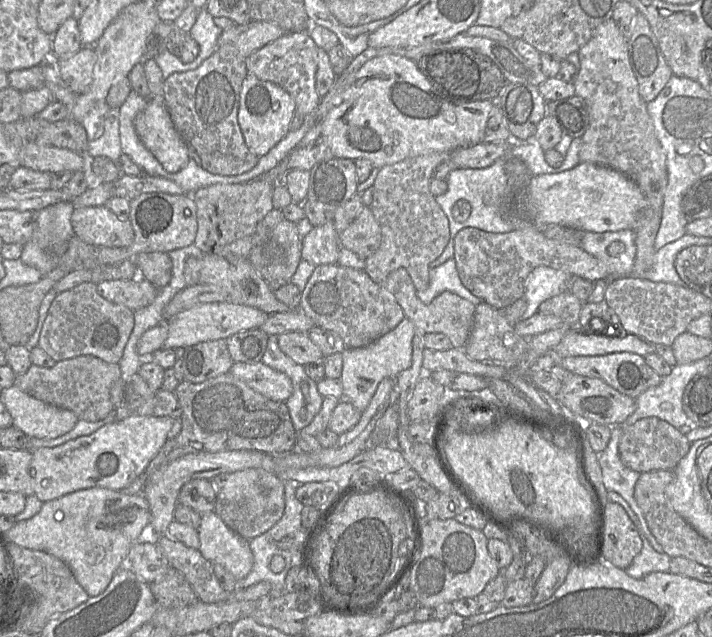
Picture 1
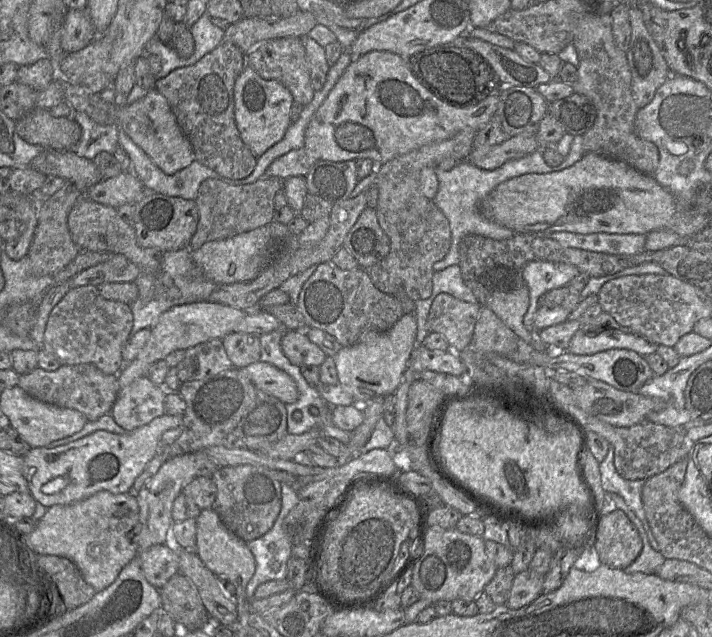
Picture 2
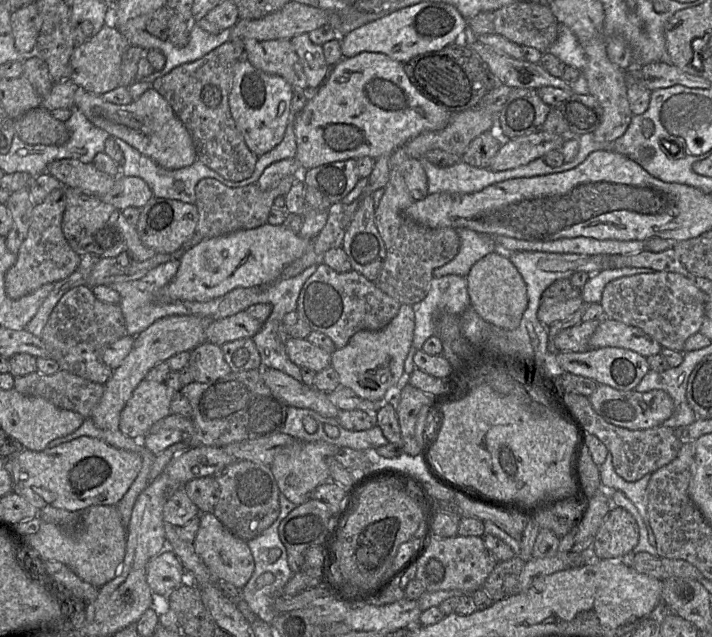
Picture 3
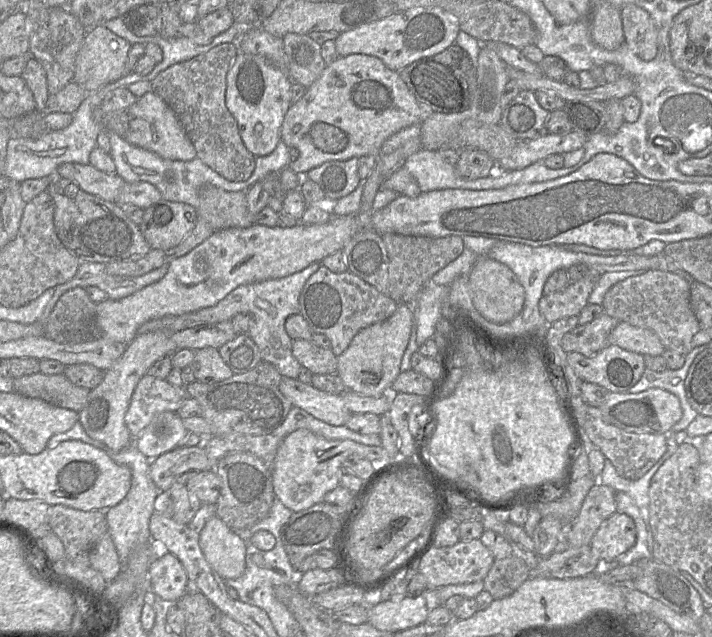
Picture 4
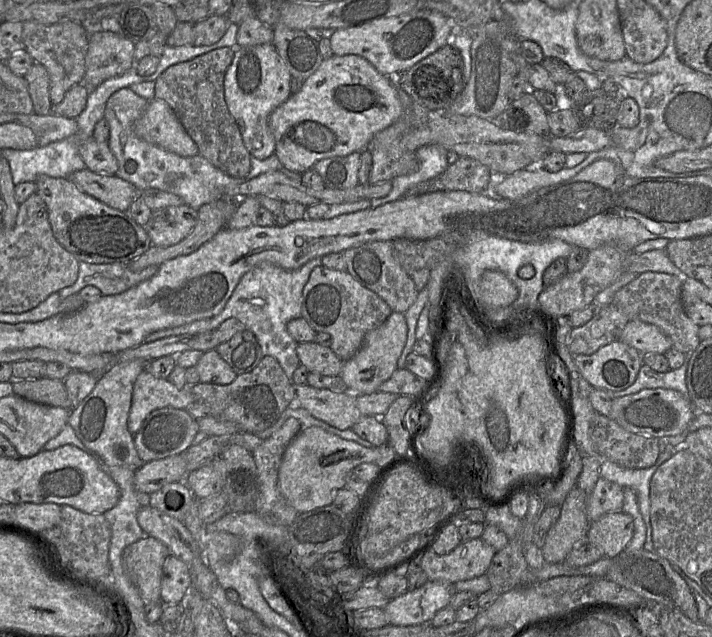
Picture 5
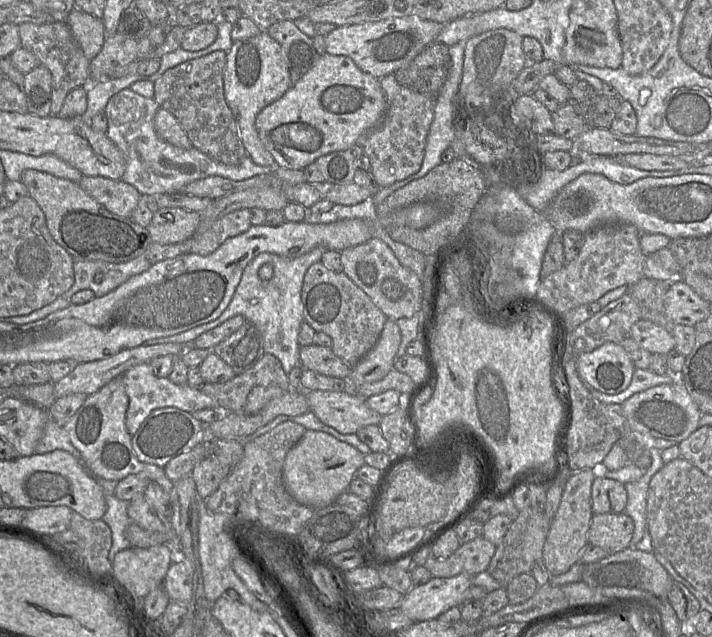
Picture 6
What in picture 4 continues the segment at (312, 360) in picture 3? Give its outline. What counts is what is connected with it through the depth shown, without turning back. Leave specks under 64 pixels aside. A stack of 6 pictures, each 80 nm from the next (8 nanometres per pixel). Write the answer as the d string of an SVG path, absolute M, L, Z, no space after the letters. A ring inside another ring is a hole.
M293 340L292 354L299 364L312 374L335 374L337 372L337 356L330 348L317 346L311 340Z

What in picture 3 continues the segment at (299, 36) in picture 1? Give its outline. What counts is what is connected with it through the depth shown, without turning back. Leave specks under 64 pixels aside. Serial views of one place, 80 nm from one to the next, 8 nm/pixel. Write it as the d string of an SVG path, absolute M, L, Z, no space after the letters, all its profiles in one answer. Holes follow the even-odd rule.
M290 40L253 42L244 48L244 58L258 70L284 78L292 88L307 89L307 80Z

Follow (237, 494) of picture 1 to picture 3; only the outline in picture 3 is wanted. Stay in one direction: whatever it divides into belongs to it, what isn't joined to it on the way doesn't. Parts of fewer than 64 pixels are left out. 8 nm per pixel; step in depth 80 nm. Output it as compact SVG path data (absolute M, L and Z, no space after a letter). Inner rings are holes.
M237 459L213 475L219 485L214 515L235 536L248 541L266 530L279 514L279 489L270 465Z

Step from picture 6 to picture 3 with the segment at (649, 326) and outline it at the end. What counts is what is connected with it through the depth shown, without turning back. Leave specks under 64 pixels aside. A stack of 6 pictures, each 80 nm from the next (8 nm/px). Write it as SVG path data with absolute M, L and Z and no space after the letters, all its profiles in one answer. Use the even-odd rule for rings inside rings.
M603 317L590 337L589 349L619 347L632 350L644 357L659 354L662 346L640 328Z

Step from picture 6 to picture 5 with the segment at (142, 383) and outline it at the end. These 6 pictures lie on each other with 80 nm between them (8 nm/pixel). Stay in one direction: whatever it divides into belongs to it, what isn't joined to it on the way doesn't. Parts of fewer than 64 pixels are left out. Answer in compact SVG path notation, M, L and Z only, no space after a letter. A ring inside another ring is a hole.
M148 364L145 367L145 369L138 375L133 385L131 407L130 407L128 422L127 422L128 430L132 435L135 435L140 430L144 420L152 411L160 409L160 408L164 408L164 407L186 409L191 403L196 401L196 398L190 392L188 387L184 389L178 389L175 385L170 383L167 379L161 379L161 378L154 377L148 371L147 367L148 367Z

